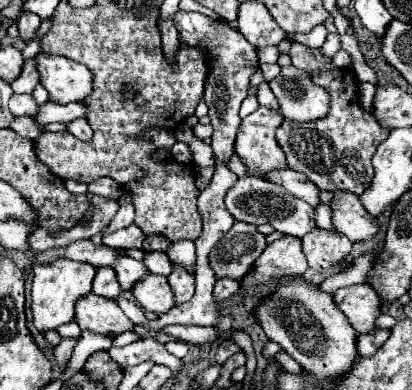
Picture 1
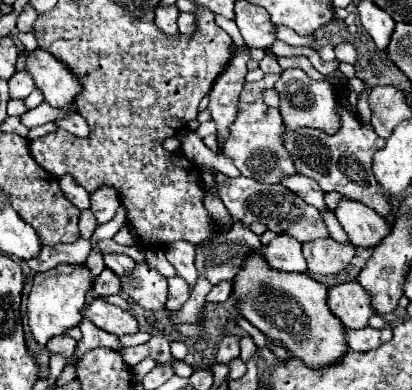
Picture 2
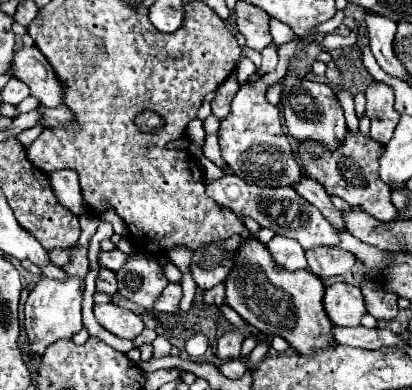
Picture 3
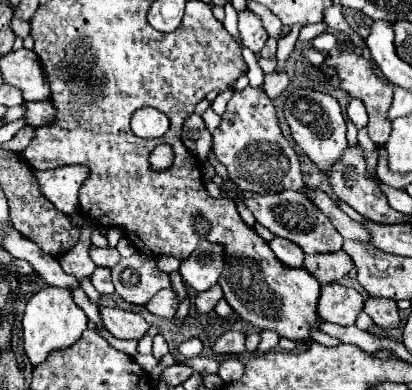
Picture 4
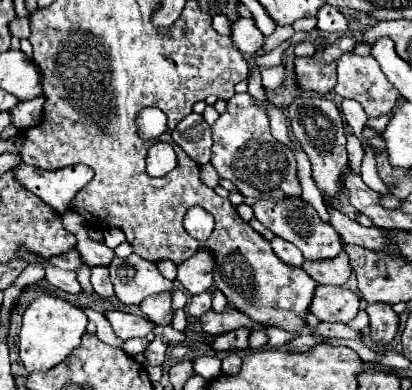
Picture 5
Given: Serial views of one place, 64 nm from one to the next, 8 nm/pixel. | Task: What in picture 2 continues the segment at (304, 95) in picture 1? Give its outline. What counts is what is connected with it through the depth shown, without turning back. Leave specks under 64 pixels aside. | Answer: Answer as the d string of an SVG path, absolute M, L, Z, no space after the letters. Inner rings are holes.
M288 68L280 74L278 82L274 84L274 90L280 96L280 114L284 118L284 124L288 128L300 128L300 126L312 126L312 128L324 128L324 132L334 132L338 124L336 120L336 90L328 80L316 82L306 72L298 68Z

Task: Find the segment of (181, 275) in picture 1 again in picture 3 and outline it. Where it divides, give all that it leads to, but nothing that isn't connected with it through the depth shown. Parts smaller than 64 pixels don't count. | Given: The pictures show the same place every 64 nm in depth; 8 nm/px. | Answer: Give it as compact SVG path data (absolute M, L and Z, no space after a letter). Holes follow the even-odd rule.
M170 282L170 284L164 288L160 300L156 302L156 310L160 310L160 312L168 312L168 314L174 314L174 312L178 312L180 300L182 300L182 286L180 286L178 282L176 282L176 284Z

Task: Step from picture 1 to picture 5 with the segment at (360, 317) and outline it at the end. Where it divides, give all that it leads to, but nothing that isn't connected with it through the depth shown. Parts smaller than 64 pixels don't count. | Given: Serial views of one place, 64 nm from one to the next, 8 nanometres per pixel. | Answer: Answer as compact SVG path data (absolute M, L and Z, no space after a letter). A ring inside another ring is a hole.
M318 286L310 312L322 322L348 324L360 310L360 296L342 286Z

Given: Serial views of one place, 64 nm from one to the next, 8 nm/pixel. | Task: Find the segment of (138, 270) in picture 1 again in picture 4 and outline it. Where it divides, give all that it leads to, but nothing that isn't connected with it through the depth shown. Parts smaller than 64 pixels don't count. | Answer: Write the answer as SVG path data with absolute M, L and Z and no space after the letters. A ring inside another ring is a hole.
M90 248L90 258L94 260L96 266L106 266L106 268L114 268L120 262L120 252L116 248Z

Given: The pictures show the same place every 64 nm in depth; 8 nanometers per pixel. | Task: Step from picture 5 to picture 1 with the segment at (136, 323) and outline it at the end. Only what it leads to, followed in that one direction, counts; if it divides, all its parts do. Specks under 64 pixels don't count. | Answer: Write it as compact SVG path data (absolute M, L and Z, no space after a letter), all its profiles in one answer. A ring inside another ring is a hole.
M94 292L82 296L76 302L76 322L82 330L92 330L96 334L122 334L134 330L134 324L124 316L114 300Z

